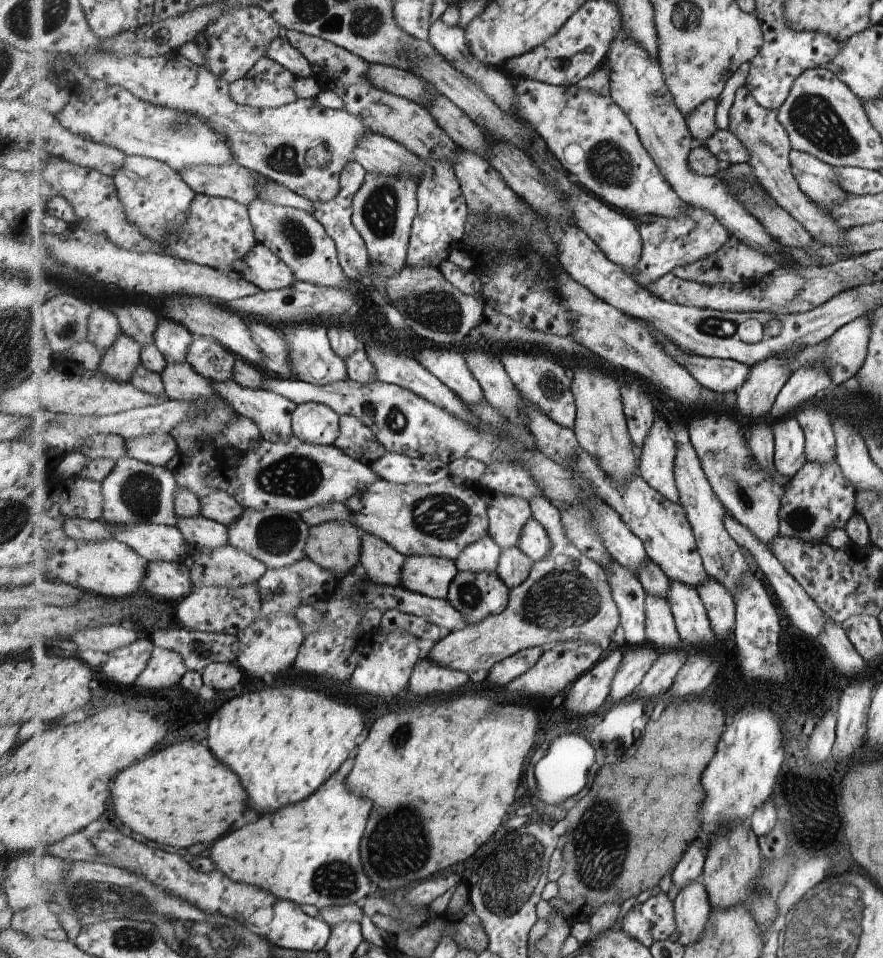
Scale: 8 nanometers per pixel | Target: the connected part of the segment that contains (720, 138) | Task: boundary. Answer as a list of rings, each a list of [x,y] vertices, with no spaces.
[[[725,129],[717,131],[707,141],[695,139],[695,147],[705,146],[721,161],[724,165],[749,162],[749,151],[745,145],[738,139],[736,134]]]

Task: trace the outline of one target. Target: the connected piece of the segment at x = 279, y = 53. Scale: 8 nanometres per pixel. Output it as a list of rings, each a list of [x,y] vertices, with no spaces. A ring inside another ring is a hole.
[[[280,34],[268,48],[268,56],[275,62],[287,67],[297,77],[307,78],[313,75],[310,62],[306,56],[291,44],[284,34]]]

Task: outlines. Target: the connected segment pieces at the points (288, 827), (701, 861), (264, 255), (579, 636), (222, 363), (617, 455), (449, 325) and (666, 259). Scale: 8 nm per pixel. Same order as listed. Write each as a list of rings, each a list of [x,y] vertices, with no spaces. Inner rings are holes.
[[[357,754],[305,802],[285,806],[261,820],[247,824],[239,832],[221,838],[213,848],[219,870],[237,882],[253,884],[272,892],[277,898],[311,904],[318,909],[355,904],[376,893],[361,862],[361,840],[371,816],[373,802],[347,788],[349,773]]]
[[[699,838],[684,852],[681,862],[673,870],[672,880],[677,887],[684,887],[690,882],[701,879],[706,863],[707,852],[702,847]]]
[[[261,243],[235,266],[232,274],[253,283],[263,291],[278,291],[291,287],[296,280],[291,267]]]
[[[535,497],[530,502],[533,517],[548,530],[549,538],[554,544],[551,552],[533,563],[529,576],[516,587],[510,589],[510,601],[507,608],[499,614],[485,617],[483,621],[469,622],[466,627],[452,631],[445,638],[436,641],[424,658],[431,659],[441,666],[466,672],[492,670],[502,660],[531,647],[545,644],[554,645],[565,641],[587,641],[605,645],[610,636],[619,628],[621,622],[620,608],[612,593],[608,574],[596,560],[589,558],[582,550],[569,540],[562,520],[562,513],[547,497]]]
[[[200,336],[192,342],[188,352],[191,366],[213,381],[233,380],[237,356],[214,338]]]
[[[586,360],[579,361],[580,367],[573,371],[572,391],[576,398],[576,431],[581,448],[591,453],[608,474],[608,477],[626,481],[640,472],[640,462],[635,454],[636,446],[628,427],[624,409],[622,384],[611,378],[610,372],[587,368]]]
[[[407,264],[395,277],[388,278],[385,290],[388,303],[396,308],[415,336],[428,338],[437,346],[449,347],[467,338],[487,307],[483,298],[463,292],[437,267],[410,267]]]
[[[689,205],[688,214],[688,217],[679,218],[650,215],[648,222],[639,222],[638,228],[644,242],[642,256],[638,262],[641,268],[641,286],[646,288],[650,282],[671,273],[675,267],[700,261],[704,256],[717,252],[729,240],[731,232],[708,210]]]

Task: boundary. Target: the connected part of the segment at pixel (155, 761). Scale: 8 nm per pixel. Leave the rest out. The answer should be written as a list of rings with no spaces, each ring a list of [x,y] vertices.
[[[179,742],[133,764],[117,778],[113,788],[113,800],[117,816],[123,824],[131,826],[133,832],[145,836],[147,840],[177,848],[189,848],[199,842],[205,844],[219,840],[233,828],[239,818],[243,818],[249,808],[249,794],[239,776],[221,760],[217,762],[217,756],[209,750],[209,746],[201,742]]]

